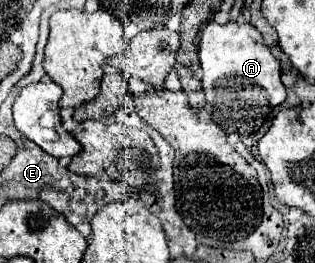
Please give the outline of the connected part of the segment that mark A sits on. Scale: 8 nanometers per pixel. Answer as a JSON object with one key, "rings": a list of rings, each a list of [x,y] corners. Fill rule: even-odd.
{"rings":[[[209,22],[201,32],[199,62],[203,70],[203,92],[211,106],[213,120],[225,132],[249,136],[257,132],[267,116],[285,102],[287,92],[281,84],[281,66],[271,50],[265,46],[263,36],[251,24],[227,22],[225,26]]]}

